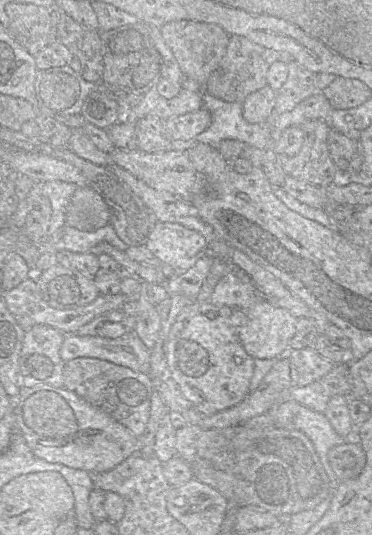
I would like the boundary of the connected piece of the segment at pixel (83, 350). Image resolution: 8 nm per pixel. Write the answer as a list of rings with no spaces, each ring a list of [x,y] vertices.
[[[135,333],[117,338],[67,334],[60,355],[64,362],[79,357],[93,357],[150,374],[151,348]]]

